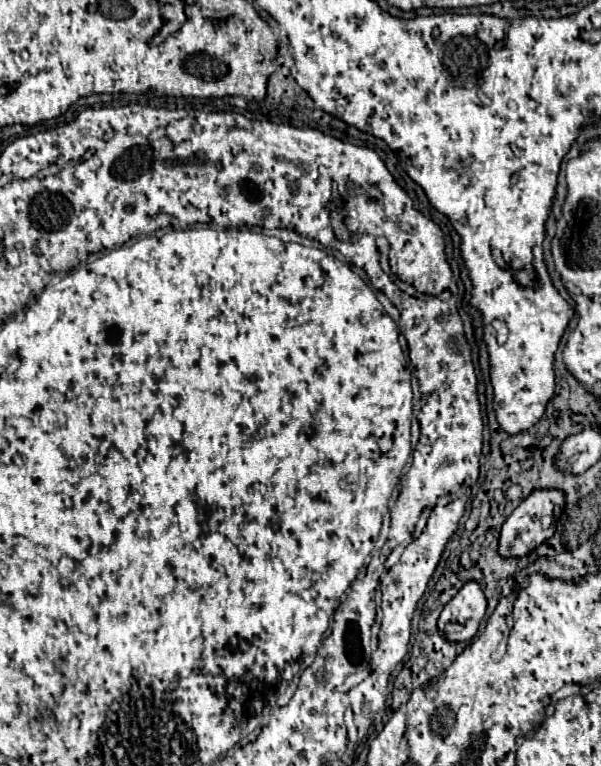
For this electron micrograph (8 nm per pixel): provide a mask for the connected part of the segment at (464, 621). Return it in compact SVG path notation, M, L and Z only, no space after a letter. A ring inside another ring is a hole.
M469 581L441 611L439 631L449 641L469 641L477 633L479 623L485 617L485 609L487 609L487 597L481 585L477 581ZM449 623L459 623L459 629L445 633L445 627Z

